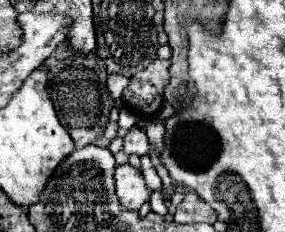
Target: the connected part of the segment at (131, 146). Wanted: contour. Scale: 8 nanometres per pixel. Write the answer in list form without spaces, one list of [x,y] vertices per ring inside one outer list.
[[[132,126],[124,136],[124,152],[126,154],[148,154],[148,136],[142,128]]]

